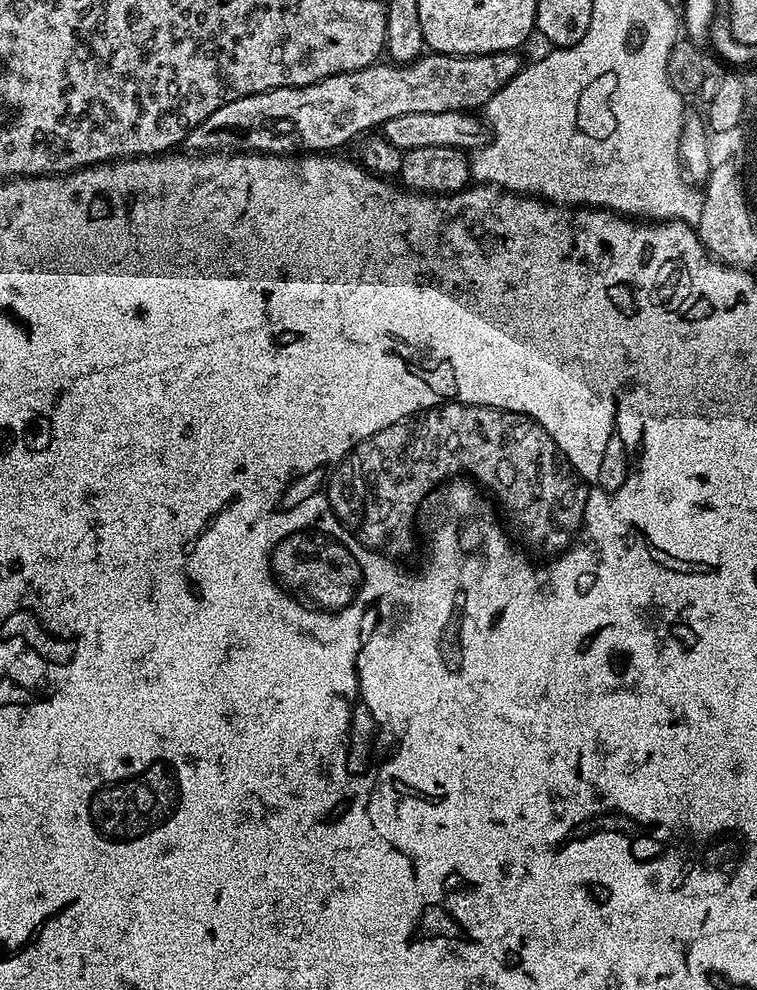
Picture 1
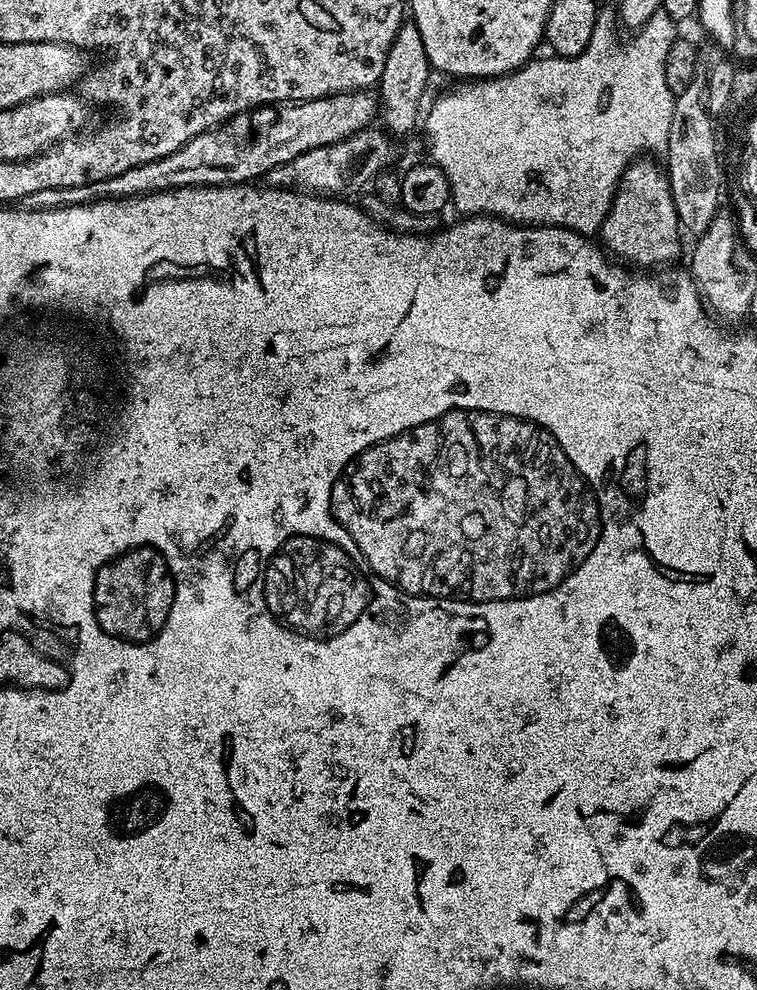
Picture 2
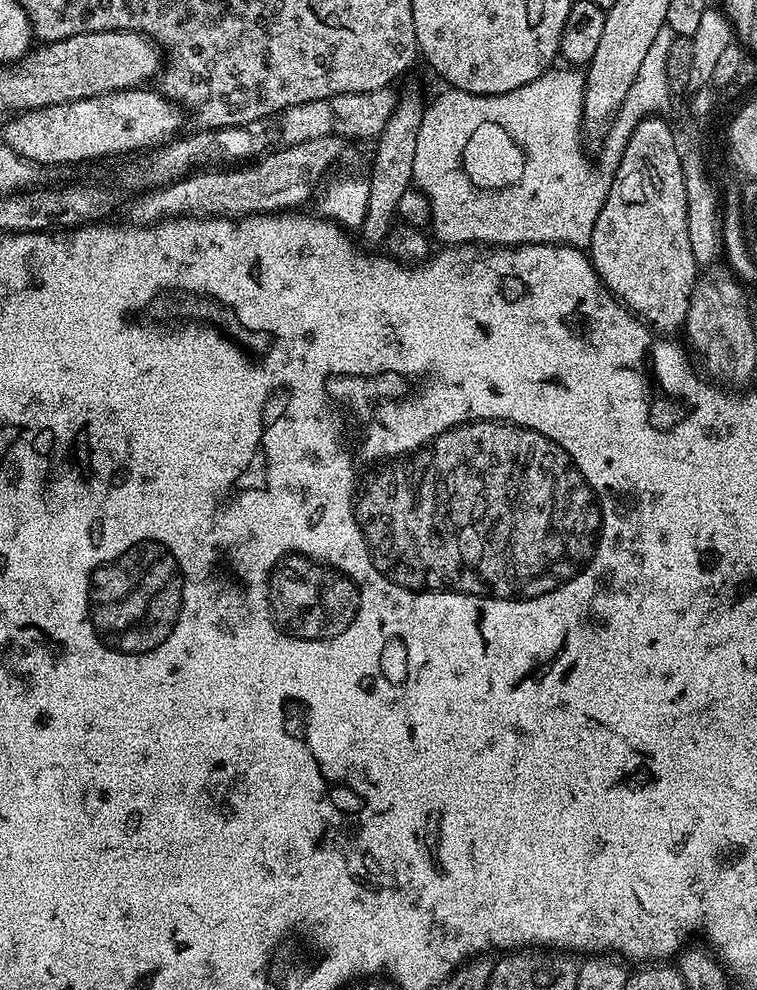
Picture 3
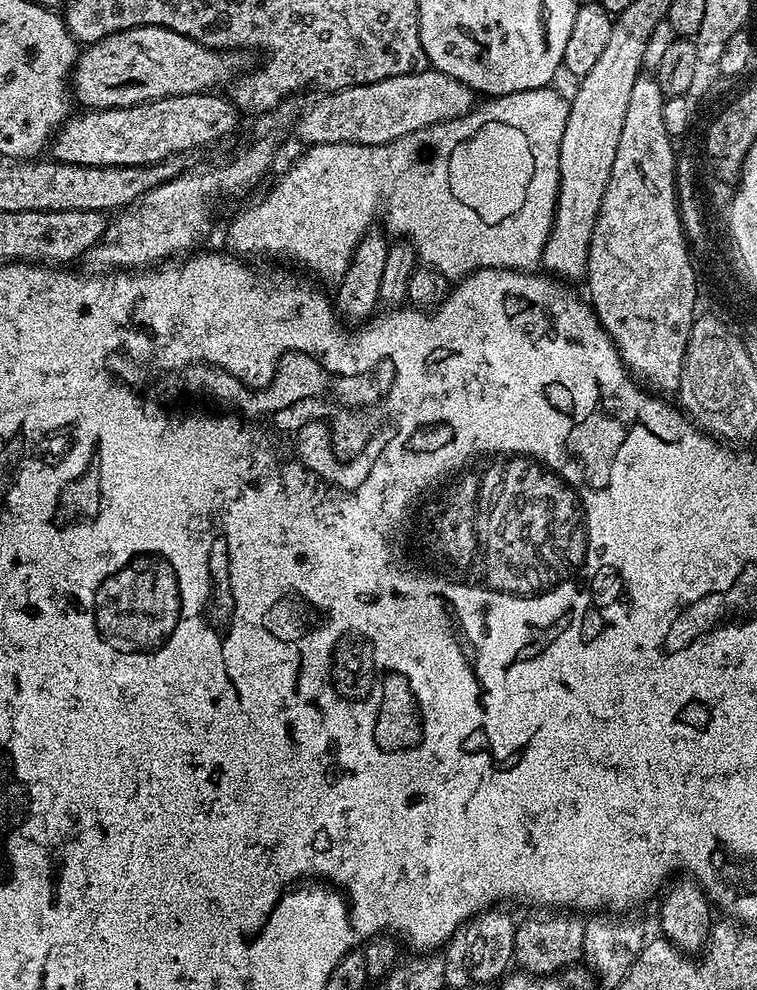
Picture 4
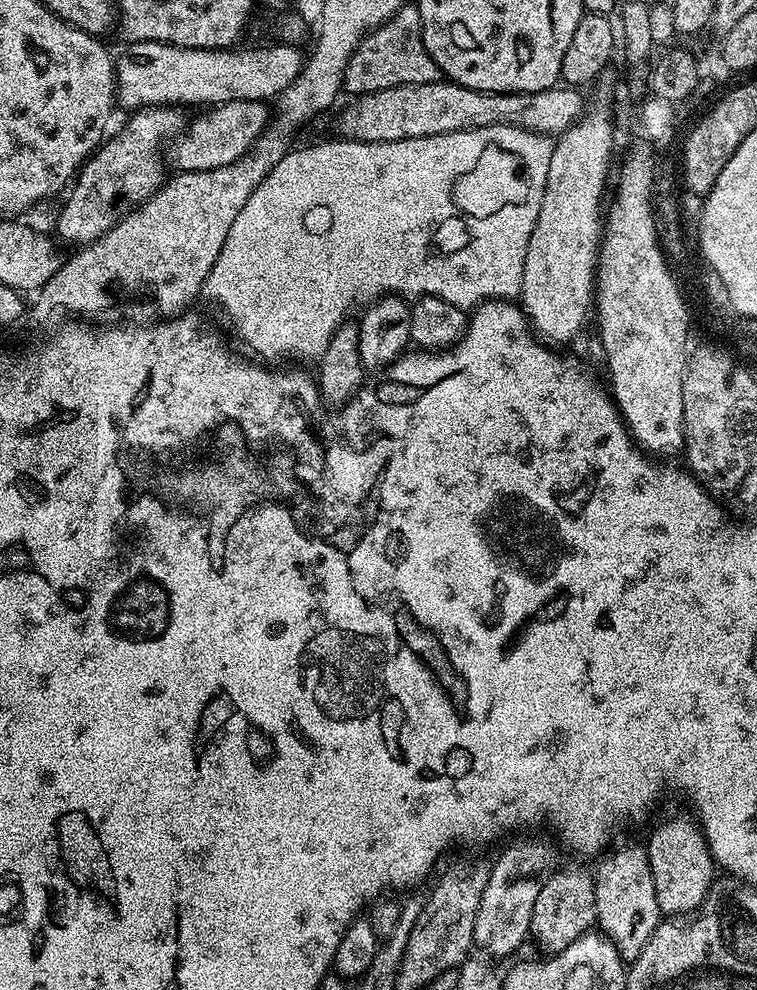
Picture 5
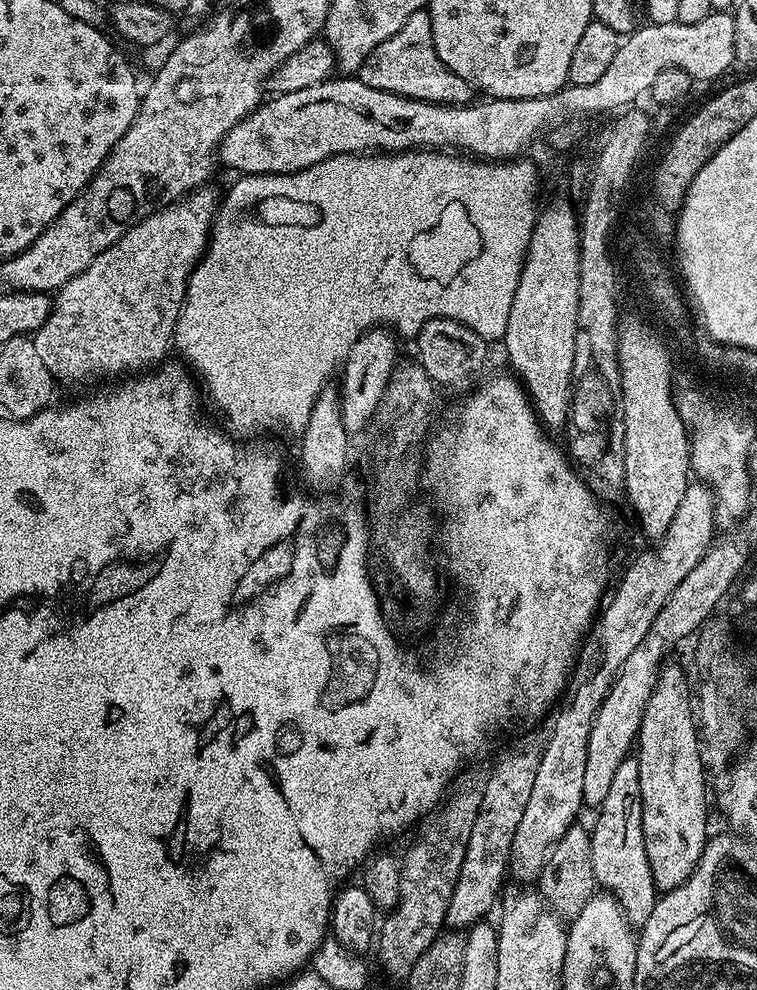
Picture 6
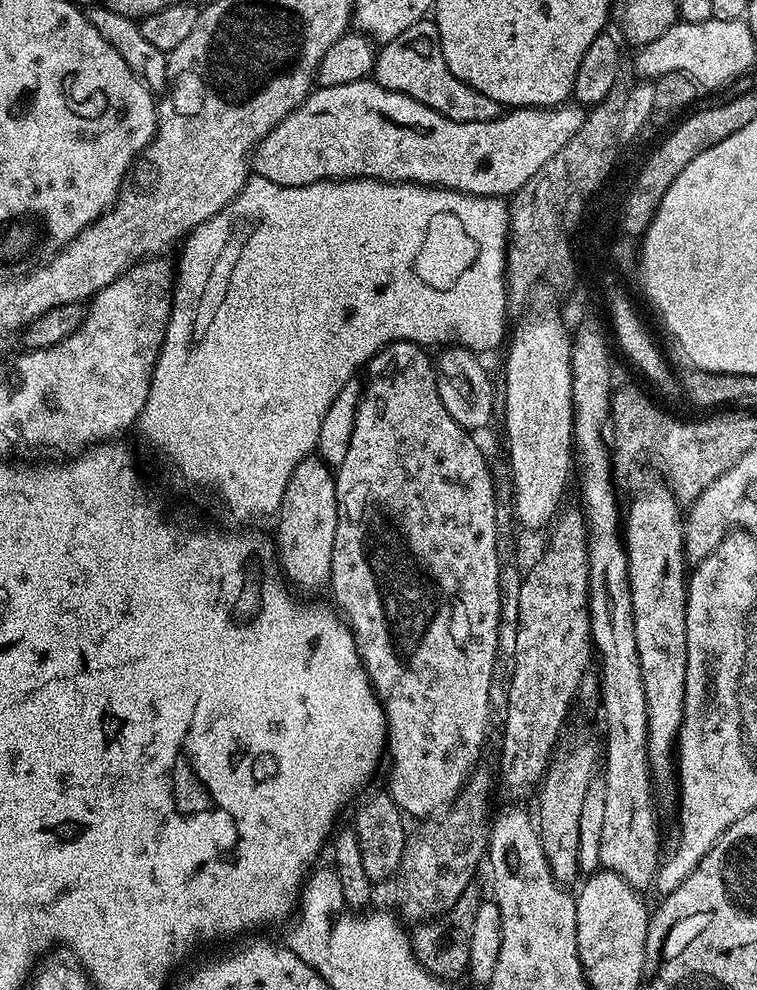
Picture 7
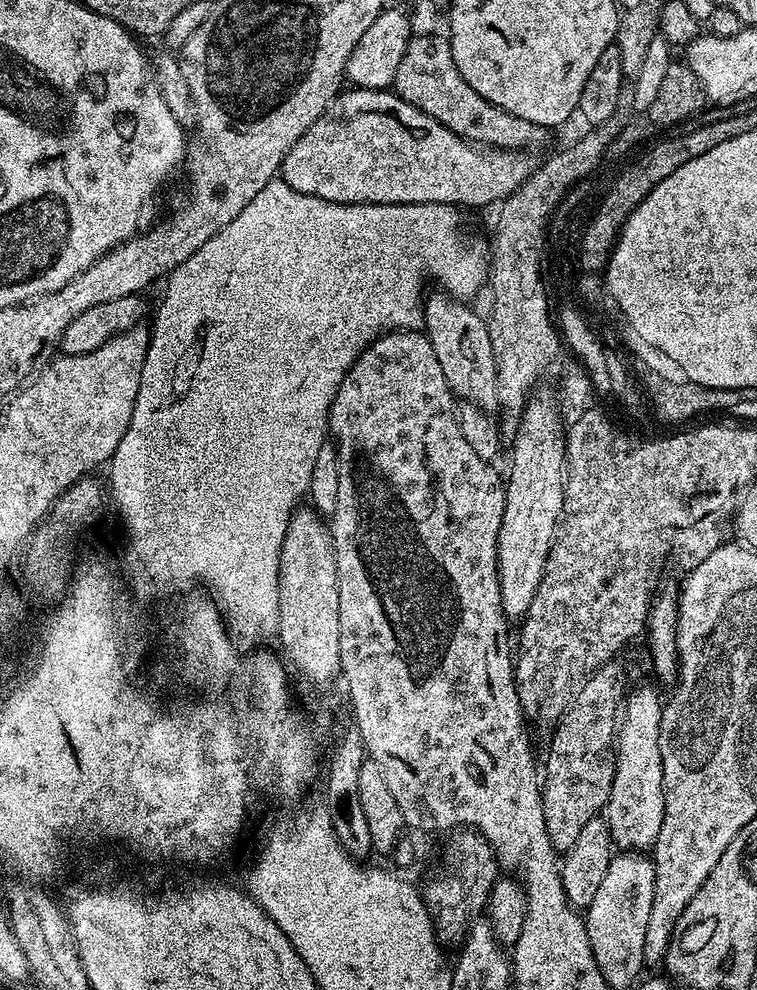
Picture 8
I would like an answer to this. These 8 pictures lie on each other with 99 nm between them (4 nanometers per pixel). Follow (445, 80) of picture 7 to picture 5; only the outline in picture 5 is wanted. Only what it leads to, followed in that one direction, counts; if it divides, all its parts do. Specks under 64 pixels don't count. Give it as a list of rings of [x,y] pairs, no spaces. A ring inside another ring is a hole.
[[[406,2],[385,24],[371,29],[354,50],[344,75],[345,93],[377,92],[403,84],[429,84],[438,78],[434,58],[424,45],[422,18],[415,3]]]

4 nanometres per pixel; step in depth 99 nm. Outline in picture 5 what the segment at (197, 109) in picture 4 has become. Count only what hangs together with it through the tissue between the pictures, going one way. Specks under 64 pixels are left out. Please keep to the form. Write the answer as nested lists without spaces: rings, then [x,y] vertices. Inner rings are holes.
[[[235,100],[213,107],[205,116],[191,121],[183,134],[171,141],[166,148],[166,164],[176,172],[201,172],[230,166],[238,158],[256,147],[256,139],[270,123],[270,108],[262,100]]]

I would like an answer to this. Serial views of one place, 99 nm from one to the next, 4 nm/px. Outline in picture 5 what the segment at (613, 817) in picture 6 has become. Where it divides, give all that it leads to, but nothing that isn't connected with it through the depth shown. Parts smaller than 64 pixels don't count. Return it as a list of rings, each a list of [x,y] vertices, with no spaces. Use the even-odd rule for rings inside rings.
[[[620,844],[616,849],[614,848],[605,851],[599,857],[600,865],[594,868],[596,924],[602,935],[616,947],[621,960],[631,962],[638,958],[638,954],[642,954],[642,946],[650,942],[650,934],[654,934],[654,930],[662,922],[662,913],[658,906],[658,898],[654,895],[654,878],[650,874],[650,862],[645,845]]]

